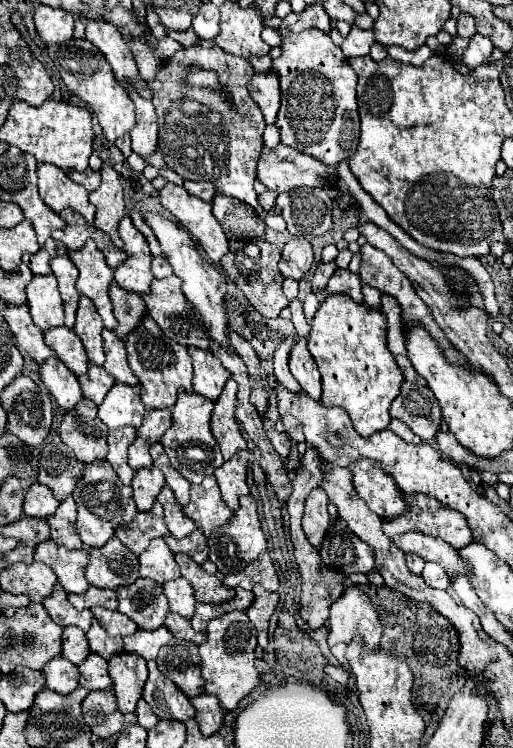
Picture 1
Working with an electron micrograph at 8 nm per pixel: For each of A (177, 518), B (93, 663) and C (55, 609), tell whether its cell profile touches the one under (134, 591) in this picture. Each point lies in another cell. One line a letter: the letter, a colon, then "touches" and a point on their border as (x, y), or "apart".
A: apart
B: apart
C: apart

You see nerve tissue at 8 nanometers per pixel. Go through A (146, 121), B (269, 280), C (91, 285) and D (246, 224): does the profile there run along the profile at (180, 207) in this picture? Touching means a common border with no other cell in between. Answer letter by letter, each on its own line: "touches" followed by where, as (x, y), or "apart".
A: apart
B: touches (225, 254)
C: apart
D: touches (218, 223)

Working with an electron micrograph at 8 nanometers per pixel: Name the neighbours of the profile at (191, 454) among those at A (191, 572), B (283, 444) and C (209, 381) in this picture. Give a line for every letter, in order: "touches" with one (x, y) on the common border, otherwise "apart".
A: apart
B: apart
C: touches (203, 395)

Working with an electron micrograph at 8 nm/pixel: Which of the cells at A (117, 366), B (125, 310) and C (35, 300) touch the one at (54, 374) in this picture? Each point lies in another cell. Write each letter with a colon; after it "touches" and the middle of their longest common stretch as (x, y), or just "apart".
A: apart
B: apart
C: apart

